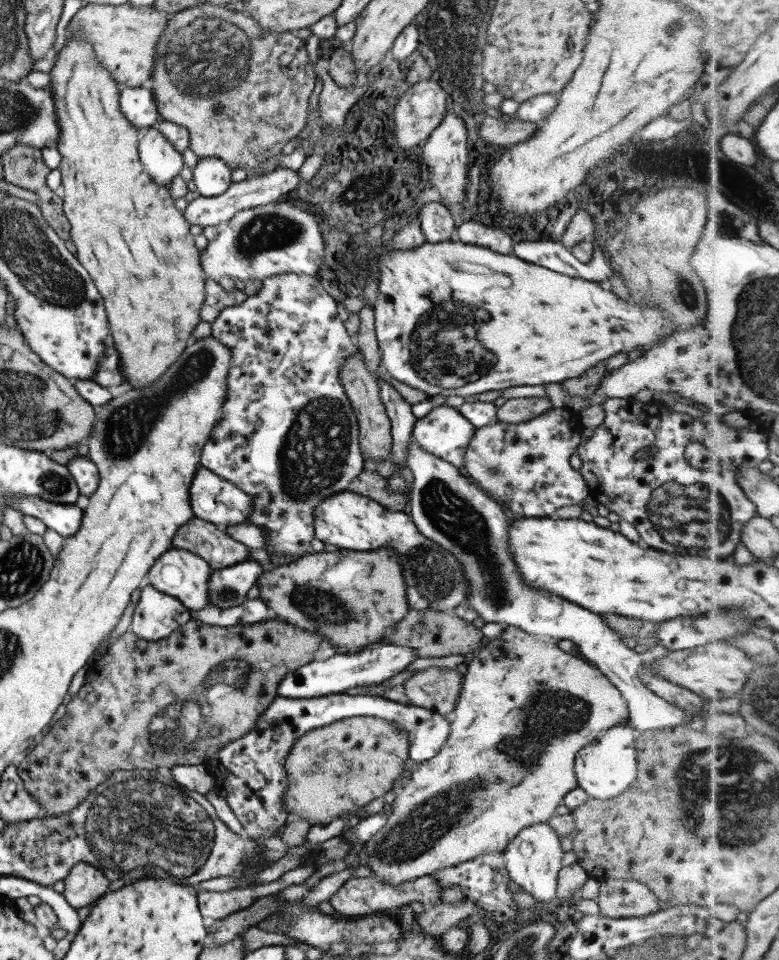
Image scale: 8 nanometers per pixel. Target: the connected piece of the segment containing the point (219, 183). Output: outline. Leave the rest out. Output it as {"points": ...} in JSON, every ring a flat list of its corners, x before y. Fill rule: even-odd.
{"points":[[201,158,193,168,193,181,196,193,202,197,218,196,228,190,231,179,230,168,221,158]]}

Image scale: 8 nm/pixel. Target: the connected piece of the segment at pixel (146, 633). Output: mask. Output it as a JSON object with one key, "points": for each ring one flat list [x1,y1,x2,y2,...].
{"points":[[146,582,142,586,140,599,135,605,130,631,143,638,144,641,160,641,162,638,168,638,170,634,194,616,180,600,159,592,154,586]]}

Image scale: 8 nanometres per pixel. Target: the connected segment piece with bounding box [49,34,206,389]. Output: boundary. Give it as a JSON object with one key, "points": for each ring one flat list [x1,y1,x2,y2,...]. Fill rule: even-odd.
{"points":[[72,34,68,35,64,46,58,52,58,58,56,58,50,74,52,74,52,80,49,86,51,86,51,93,53,94,56,119,58,119,58,125,60,125,60,134,56,146,62,157,59,166,61,172,60,194,63,199,63,211,71,226,72,242,76,246,75,256,80,265,89,272,105,302,104,306,109,322,110,334,113,336,113,344,121,358,121,369,123,370,126,384,131,383,135,389,139,389,154,382,169,369,170,365,173,365,181,357,183,350,186,348,185,346,188,346,191,342,191,330,194,330,194,327,202,321,200,309,201,304,206,298,206,274,202,271,200,252,196,245,194,245,194,236,190,235,190,224,184,218,182,211,176,208,173,201,174,198,169,194,168,188,156,184,143,169,138,150,141,132,136,130,124,118,124,114,120,112,119,96,121,85,116,79,112,78,109,70,98,62,98,58,96,58,96,54,92,50,92,44,90,42,78,42]]}

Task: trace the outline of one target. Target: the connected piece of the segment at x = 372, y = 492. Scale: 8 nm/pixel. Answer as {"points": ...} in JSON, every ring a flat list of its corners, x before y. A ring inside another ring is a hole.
{"points":[[364,469,351,482,347,490,354,494,366,496,389,510,407,511,408,494,394,494,394,492,390,492,386,482,388,480,386,480,384,472,377,473]]}

